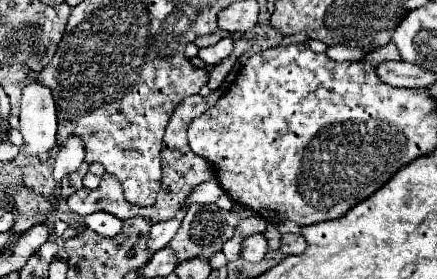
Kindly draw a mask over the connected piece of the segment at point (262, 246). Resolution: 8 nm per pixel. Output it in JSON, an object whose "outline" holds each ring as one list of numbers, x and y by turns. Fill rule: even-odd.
{"outline":[[252,234,242,240,240,258,248,260,248,262,260,262,266,252,268,252,268,242,266,242,264,234]]}

